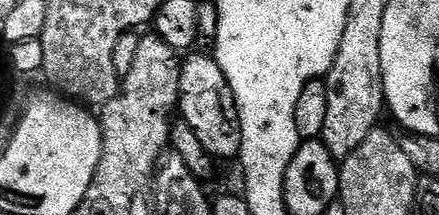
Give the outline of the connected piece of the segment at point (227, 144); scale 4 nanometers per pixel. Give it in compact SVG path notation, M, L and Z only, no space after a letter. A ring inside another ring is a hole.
M189 53L180 67L179 117L186 124L190 124L190 128L194 128L202 148L206 148L206 152L213 158L235 159L242 148L242 124L238 116L238 104L230 88L230 80L226 80L226 72L222 72L211 53L196 53Z

